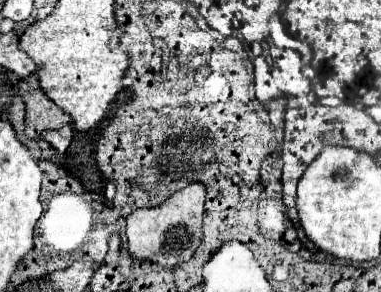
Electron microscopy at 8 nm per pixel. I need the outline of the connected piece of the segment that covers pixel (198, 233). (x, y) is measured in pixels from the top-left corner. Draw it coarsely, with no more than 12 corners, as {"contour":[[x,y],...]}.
{"contour":[[192,183],[126,217],[134,261],[176,267],[202,239]]}

